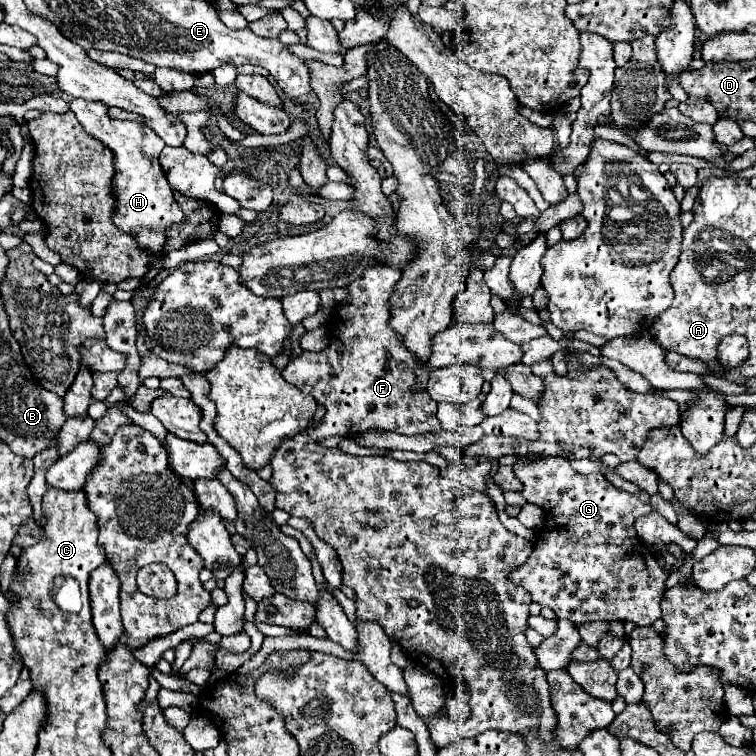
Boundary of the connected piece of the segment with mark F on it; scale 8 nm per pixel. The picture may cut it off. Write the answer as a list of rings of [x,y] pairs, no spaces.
[[[384,266],[384,268],[368,268],[364,272],[362,278],[354,280],[348,288],[350,296],[336,304],[332,308],[332,316],[330,316],[330,322],[328,322],[328,338],[330,338],[330,346],[324,350],[324,352],[302,352],[302,356],[294,358],[288,362],[288,366],[282,370],[282,376],[286,378],[286,382],[294,384],[298,390],[302,390],[304,394],[312,394],[316,398],[316,402],[324,404],[326,408],[326,416],[322,418],[322,424],[316,428],[316,430],[306,430],[306,434],[312,438],[312,440],[324,440],[328,436],[336,436],[336,434],[342,434],[342,436],[354,436],[358,432],[366,432],[366,430],[392,430],[392,432],[398,432],[398,434],[436,434],[442,430],[438,418],[436,418],[436,402],[430,398],[428,390],[416,390],[414,384],[416,384],[416,374],[414,374],[414,368],[418,366],[418,358],[414,358],[414,354],[410,354],[410,350],[406,350],[406,346],[402,346],[402,340],[398,338],[398,334],[394,334],[394,330],[390,330],[390,296],[394,294],[394,286],[398,284],[398,278],[402,276],[400,270],[392,268],[392,266]]]

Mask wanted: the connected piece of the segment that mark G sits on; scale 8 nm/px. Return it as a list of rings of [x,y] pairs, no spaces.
[[[518,456],[512,468],[516,478],[524,484],[522,496],[532,504],[542,506],[544,526],[536,530],[538,538],[534,542],[532,556],[510,572],[510,580],[516,586],[526,588],[532,600],[536,600],[540,606],[552,608],[558,618],[574,622],[620,620],[634,622],[636,626],[652,626],[656,620],[660,620],[660,602],[670,572],[658,564],[656,556],[644,544],[640,544],[634,530],[636,518],[646,516],[648,506],[642,504],[636,494],[614,488],[602,474],[578,474],[566,458],[554,456],[526,460]]]

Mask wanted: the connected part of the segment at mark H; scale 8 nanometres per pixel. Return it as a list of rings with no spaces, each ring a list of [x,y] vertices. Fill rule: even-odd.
[[[74,98],[70,102],[70,110],[76,114],[78,122],[84,126],[84,130],[90,136],[104,142],[104,146],[108,146],[114,152],[114,168],[116,168],[114,224],[128,234],[136,234],[140,246],[158,254],[158,250],[162,250],[162,242],[164,242],[162,230],[174,222],[182,222],[182,218],[184,218],[182,210],[178,208],[178,204],[172,196],[168,180],[162,174],[162,166],[158,162],[158,156],[164,148],[162,138],[158,138],[158,134],[154,134],[154,130],[146,128],[144,124],[110,118],[110,114],[108,114],[110,108],[102,106],[102,102],[86,102],[84,98]]]

